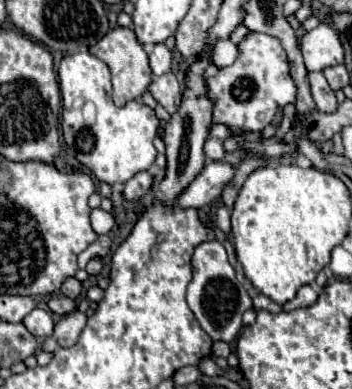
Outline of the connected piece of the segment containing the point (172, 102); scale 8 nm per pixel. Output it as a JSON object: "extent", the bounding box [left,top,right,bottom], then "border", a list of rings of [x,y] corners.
{"extent":[148,73,180,113],"border":[[[164,73],[160,77],[154,77],[148,91],[152,93],[152,97],[168,111],[168,113],[174,113],[180,105],[180,83],[176,79],[174,73]]]}

